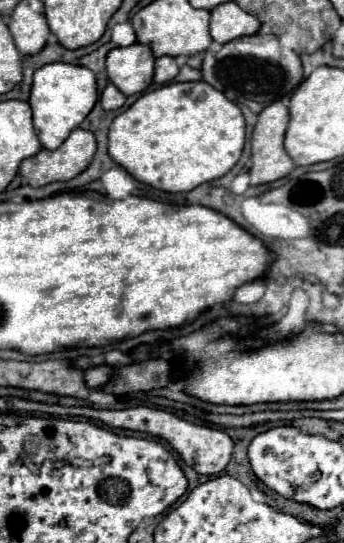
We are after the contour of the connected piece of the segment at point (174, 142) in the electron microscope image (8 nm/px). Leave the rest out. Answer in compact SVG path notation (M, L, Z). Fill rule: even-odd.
M172 82L142 94L128 110L114 118L108 134L108 152L116 164L126 168L136 180L166 192L190 192L196 186L222 178L240 160L246 140L246 124L240 108L210 84Z

